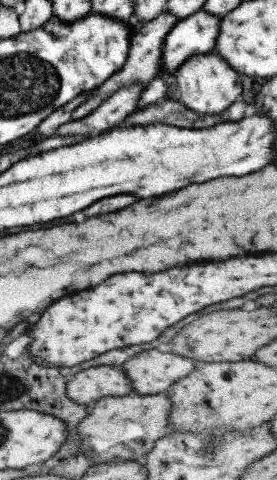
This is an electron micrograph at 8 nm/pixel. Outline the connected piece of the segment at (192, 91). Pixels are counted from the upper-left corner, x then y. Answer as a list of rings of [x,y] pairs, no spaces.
[[[213,52],[188,56],[174,72],[174,80],[180,93],[179,102],[192,112],[202,115],[218,115],[235,101],[240,100],[245,82],[220,56]]]

